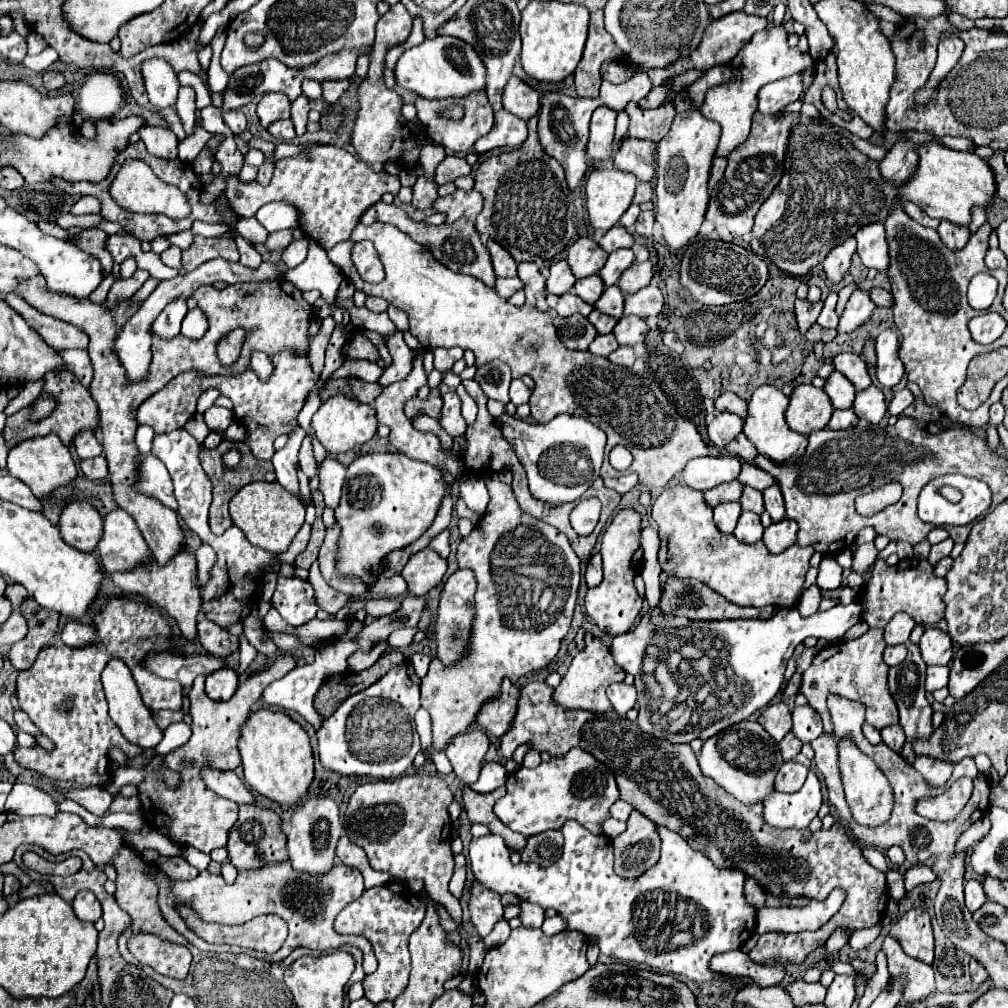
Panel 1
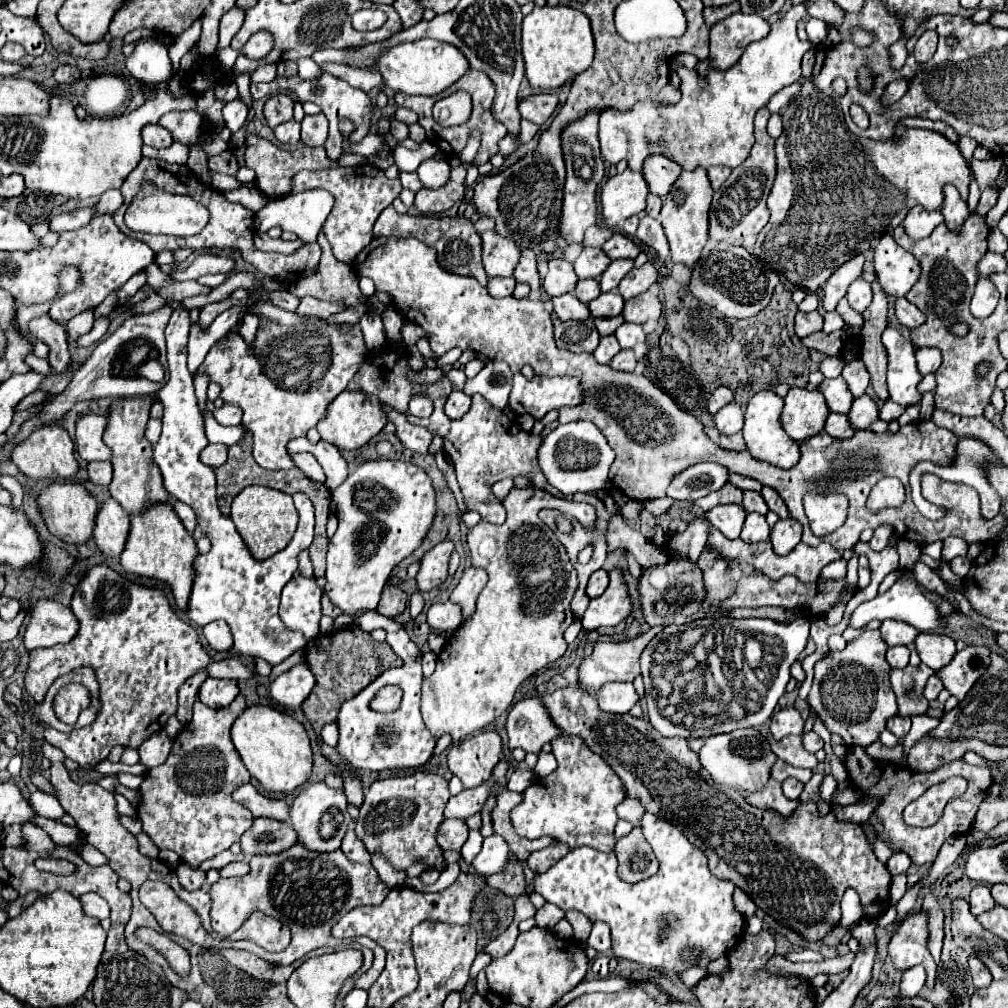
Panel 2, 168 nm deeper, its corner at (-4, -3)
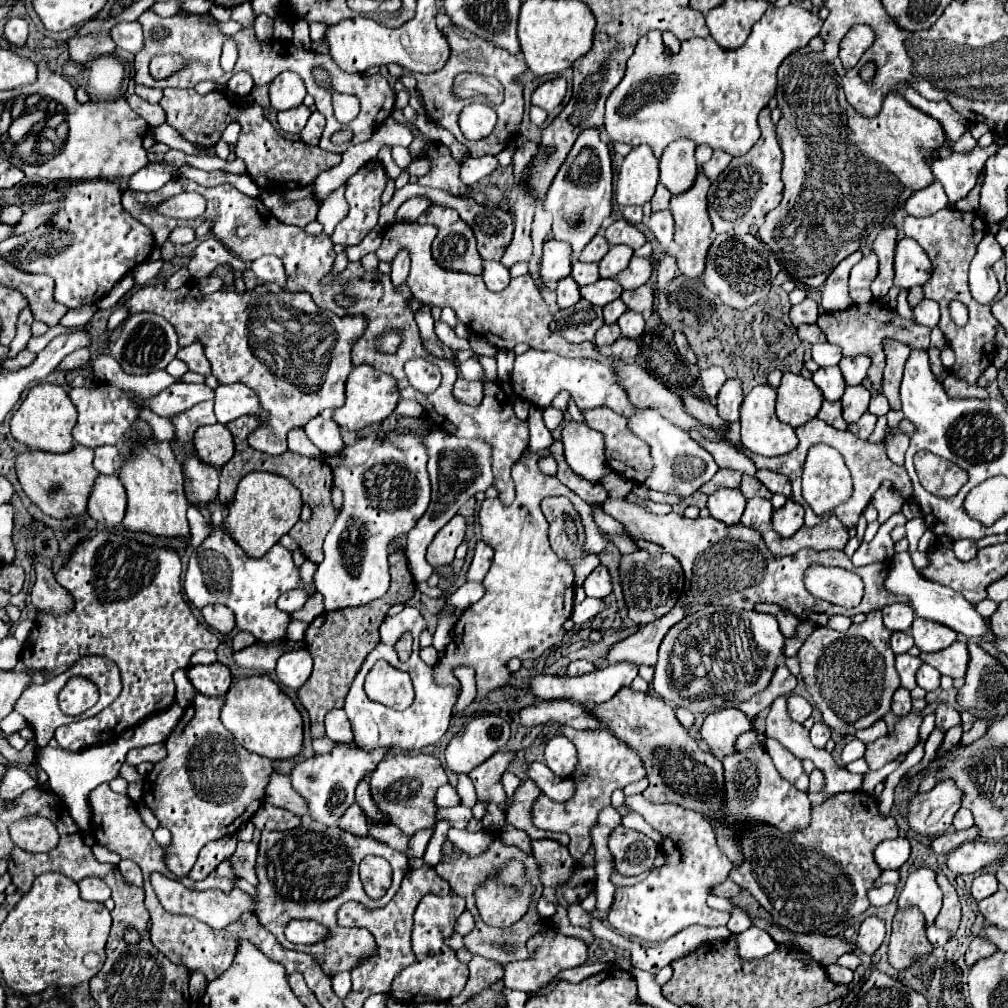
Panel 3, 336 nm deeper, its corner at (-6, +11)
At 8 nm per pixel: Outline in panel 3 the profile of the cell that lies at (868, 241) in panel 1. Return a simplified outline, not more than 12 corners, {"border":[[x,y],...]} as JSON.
{"border":[[900,239],[894,287],[882,299],[896,305],[898,289],[924,285],[932,263],[914,239]]}

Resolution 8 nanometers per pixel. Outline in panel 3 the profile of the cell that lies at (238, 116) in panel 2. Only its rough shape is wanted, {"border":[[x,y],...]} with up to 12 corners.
{"border":[[234,73],[228,81],[236,97],[250,95],[250,73]]}

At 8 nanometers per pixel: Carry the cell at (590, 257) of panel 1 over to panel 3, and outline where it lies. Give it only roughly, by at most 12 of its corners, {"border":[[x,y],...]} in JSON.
{"border":[[598,233],[580,253],[580,261],[598,263],[610,249]]}

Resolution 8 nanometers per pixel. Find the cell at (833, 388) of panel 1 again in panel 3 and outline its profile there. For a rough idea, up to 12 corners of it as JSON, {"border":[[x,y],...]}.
{"border":[[822,367],[812,381],[824,399],[840,401],[844,377],[838,367]]}

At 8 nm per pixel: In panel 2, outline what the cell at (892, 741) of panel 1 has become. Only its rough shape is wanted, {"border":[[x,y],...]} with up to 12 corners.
{"border":[[900,715],[886,725],[890,733],[904,739],[910,731],[910,719]]}

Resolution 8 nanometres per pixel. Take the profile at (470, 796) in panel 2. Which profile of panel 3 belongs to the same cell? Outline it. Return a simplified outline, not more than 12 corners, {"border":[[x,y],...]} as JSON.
{"border":[[442,785],[434,795],[436,807],[454,807],[460,803],[450,785]]}

